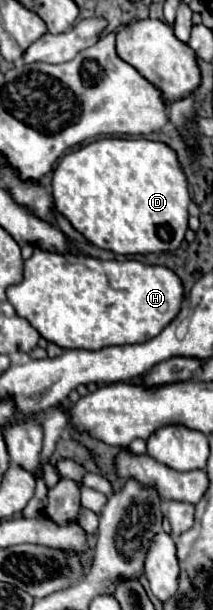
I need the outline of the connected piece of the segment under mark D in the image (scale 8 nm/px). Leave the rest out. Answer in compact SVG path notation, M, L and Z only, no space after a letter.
M98 139L68 153L54 169L52 195L56 209L96 247L122 255L134 253L162 253L176 251L184 241L188 229L188 207L192 197L188 193L186 175L178 163L172 147L150 139Z

